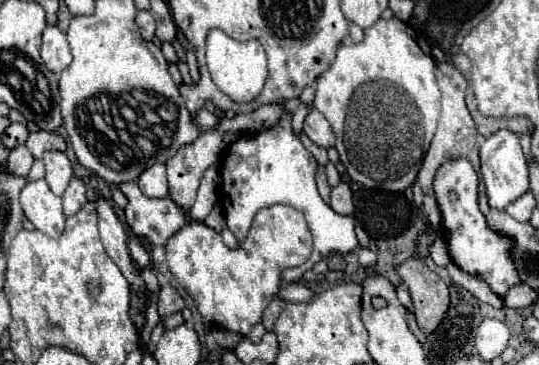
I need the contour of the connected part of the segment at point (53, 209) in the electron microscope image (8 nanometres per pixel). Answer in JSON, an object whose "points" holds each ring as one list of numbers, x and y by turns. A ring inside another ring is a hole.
{"points":[[44,179,28,181,20,193,20,203,26,217,38,231,46,233,52,239,60,237,66,221,62,211,62,201,58,195,50,191]]}

